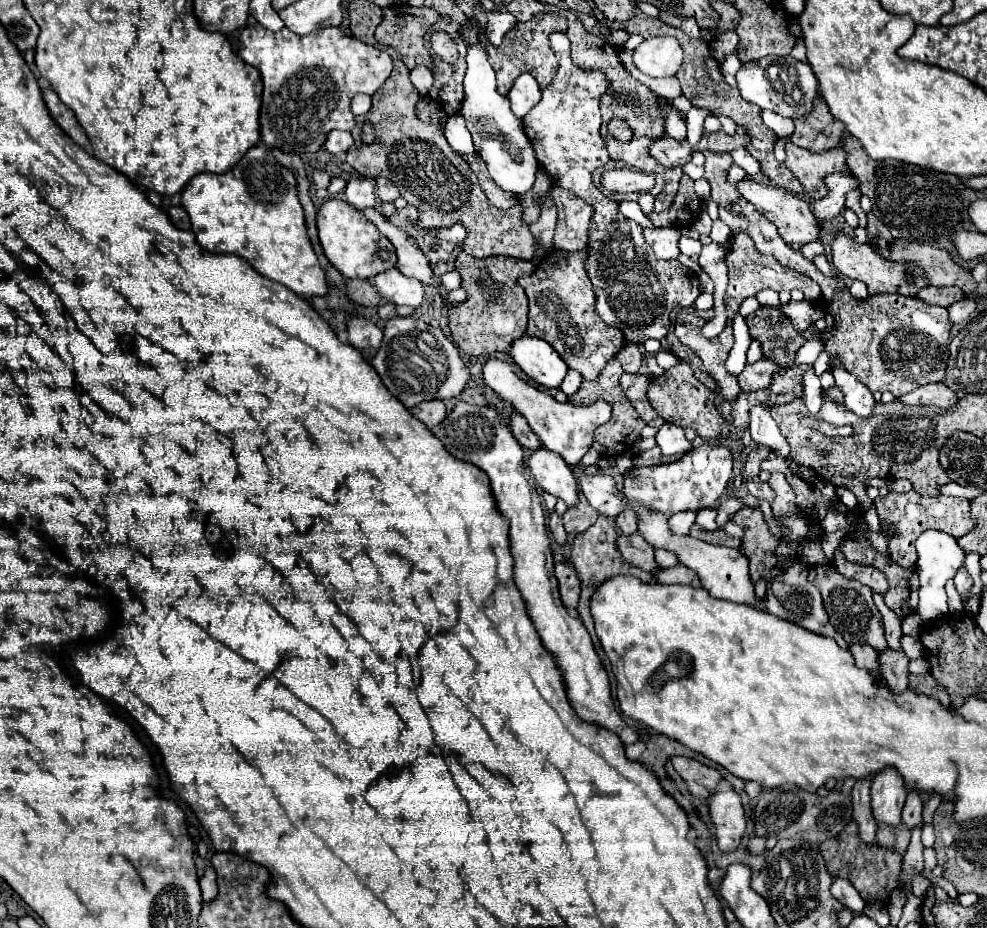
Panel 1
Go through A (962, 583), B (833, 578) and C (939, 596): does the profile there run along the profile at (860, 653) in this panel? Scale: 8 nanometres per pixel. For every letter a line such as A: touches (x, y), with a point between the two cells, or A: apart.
A: apart
B: touches (866, 644)
C: apart

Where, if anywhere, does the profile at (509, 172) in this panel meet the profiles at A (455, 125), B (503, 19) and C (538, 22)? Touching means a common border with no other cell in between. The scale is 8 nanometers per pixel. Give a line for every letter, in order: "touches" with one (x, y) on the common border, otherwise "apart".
A: touches (468, 130)
B: touches (487, 35)
C: touches (494, 72)

